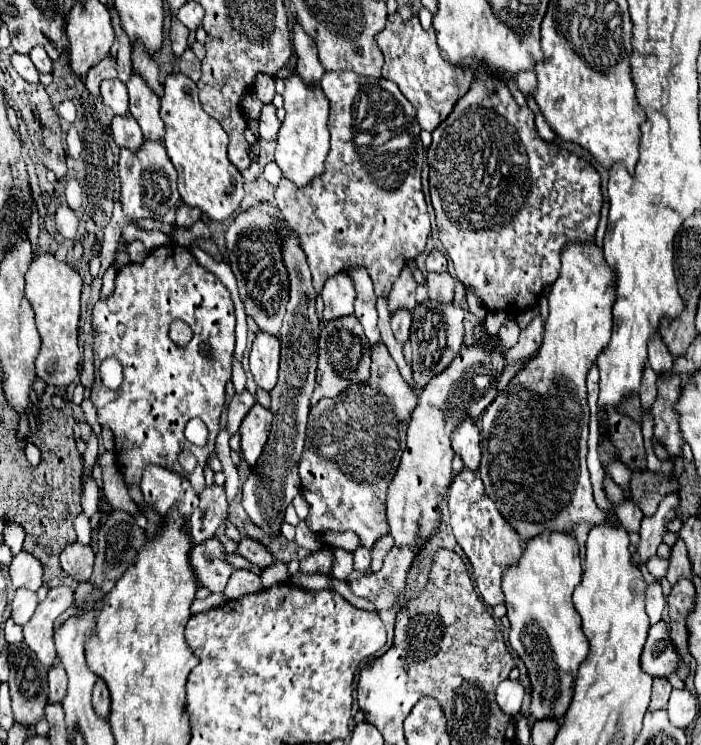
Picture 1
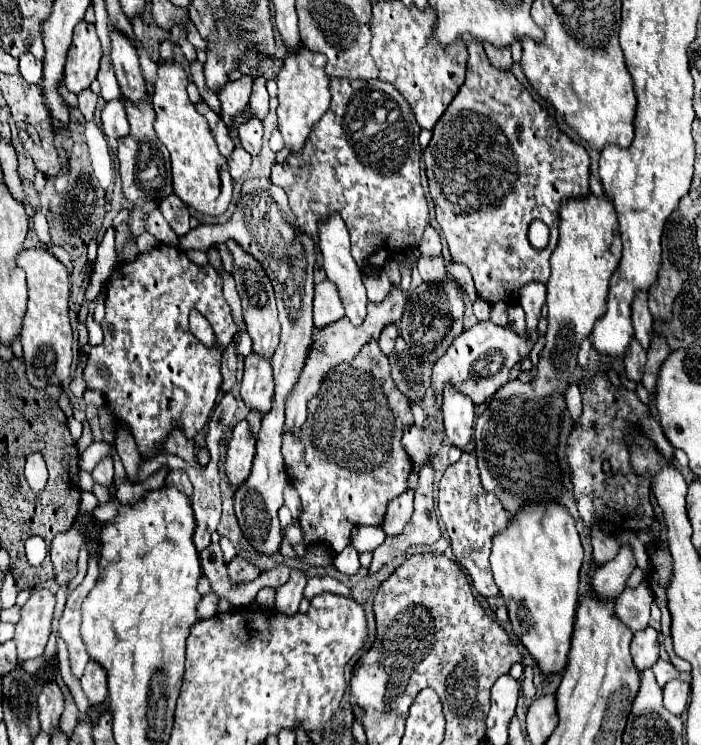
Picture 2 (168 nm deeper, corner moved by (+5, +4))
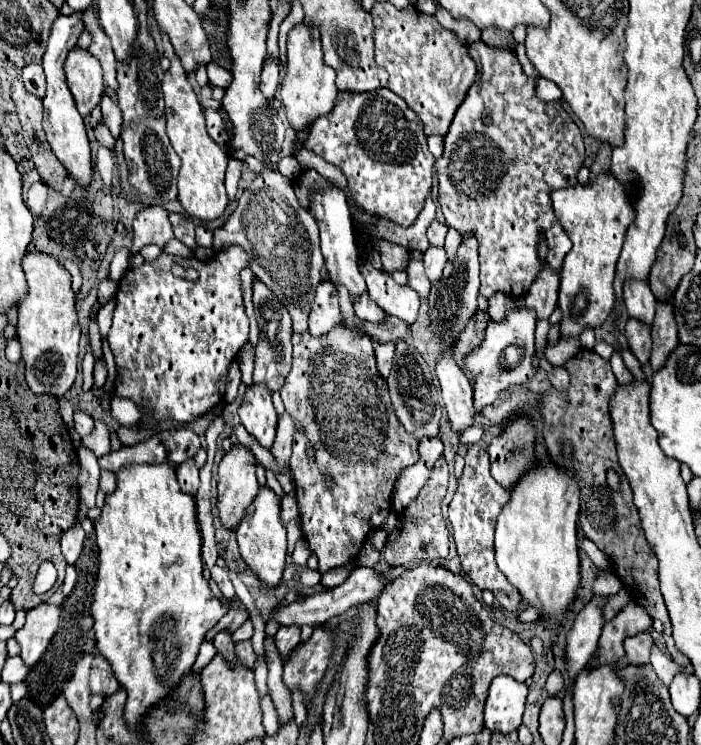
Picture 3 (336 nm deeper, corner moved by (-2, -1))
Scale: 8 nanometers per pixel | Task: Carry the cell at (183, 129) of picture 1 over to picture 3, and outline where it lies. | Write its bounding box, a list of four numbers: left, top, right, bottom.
[162,58,228,220]

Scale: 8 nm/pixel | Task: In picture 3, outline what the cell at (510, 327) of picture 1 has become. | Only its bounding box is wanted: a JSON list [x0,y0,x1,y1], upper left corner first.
[488,294,516,322]

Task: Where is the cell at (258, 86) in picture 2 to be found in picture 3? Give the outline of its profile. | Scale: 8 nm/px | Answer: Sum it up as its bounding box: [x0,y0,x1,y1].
[260,60,280,102]

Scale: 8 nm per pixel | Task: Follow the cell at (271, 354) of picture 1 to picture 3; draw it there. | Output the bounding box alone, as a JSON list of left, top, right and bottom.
[238,384,278,448]

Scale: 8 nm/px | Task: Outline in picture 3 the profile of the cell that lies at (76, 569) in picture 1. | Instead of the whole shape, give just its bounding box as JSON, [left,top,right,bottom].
[60,524,84,564]

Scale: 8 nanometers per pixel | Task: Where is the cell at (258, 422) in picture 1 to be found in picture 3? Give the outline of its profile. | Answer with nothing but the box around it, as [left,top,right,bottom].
[218,444,258,528]

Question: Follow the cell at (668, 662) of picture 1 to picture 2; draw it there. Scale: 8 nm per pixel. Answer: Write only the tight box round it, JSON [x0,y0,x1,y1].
[631,627,659,671]

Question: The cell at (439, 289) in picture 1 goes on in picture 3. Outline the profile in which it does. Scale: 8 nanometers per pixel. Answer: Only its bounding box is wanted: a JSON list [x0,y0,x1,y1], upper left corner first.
[424,248,446,282]

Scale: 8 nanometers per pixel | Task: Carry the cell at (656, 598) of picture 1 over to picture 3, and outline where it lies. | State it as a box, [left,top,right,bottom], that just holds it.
[598,602,652,664]

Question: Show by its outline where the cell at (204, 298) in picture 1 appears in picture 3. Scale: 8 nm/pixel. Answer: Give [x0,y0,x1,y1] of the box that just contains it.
[108,246,248,432]

